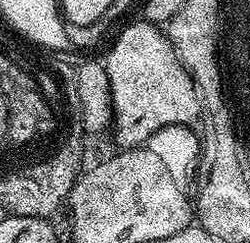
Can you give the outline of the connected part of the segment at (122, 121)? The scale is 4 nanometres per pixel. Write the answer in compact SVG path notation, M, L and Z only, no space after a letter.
M138 22L129 24L116 37L105 58L113 132L120 143L118 146L123 149L142 146L151 135L167 126L198 128L203 118L197 89L183 63L175 56L166 34L156 24Z

